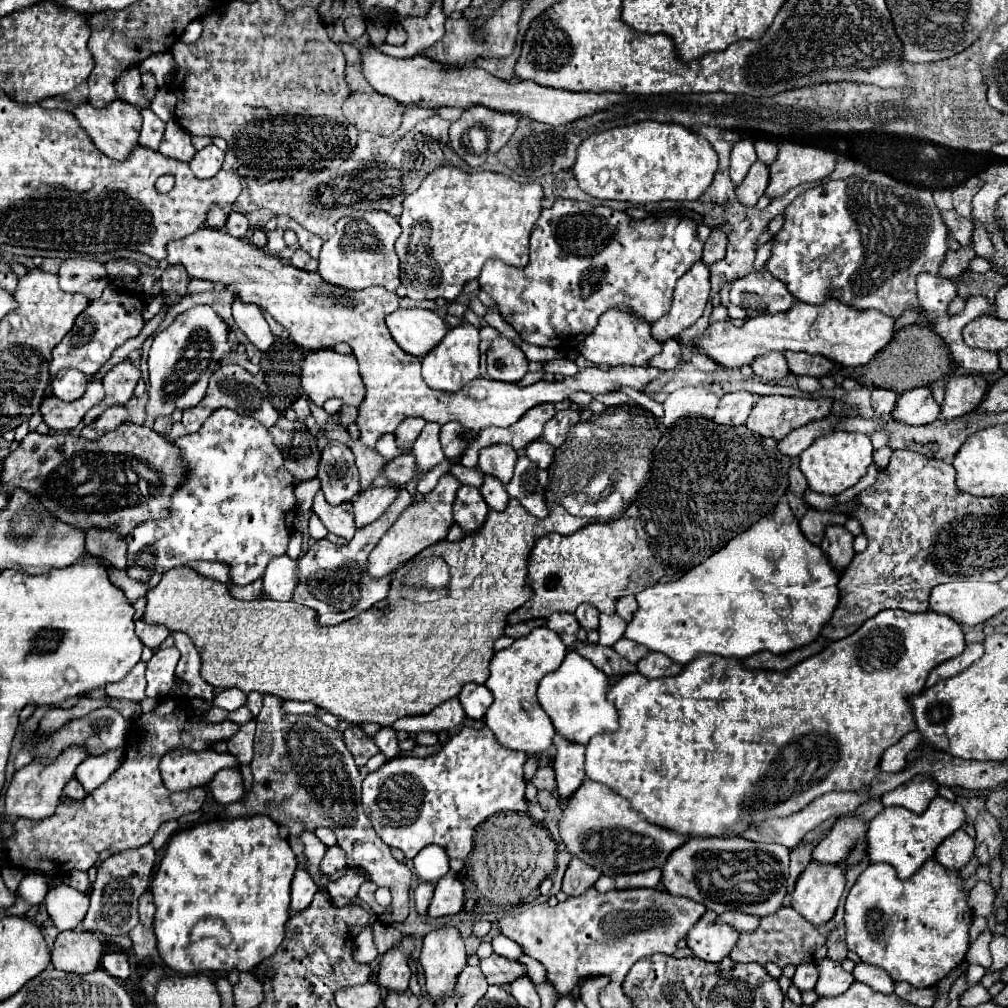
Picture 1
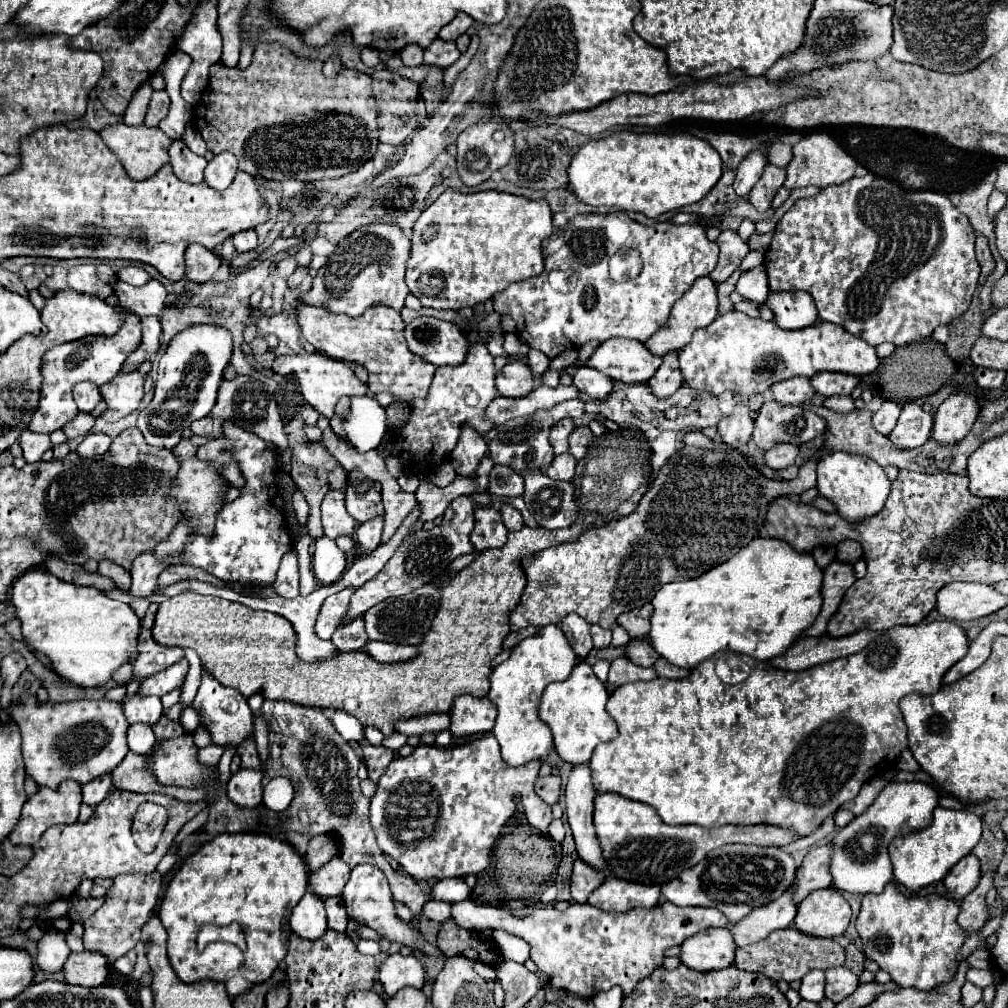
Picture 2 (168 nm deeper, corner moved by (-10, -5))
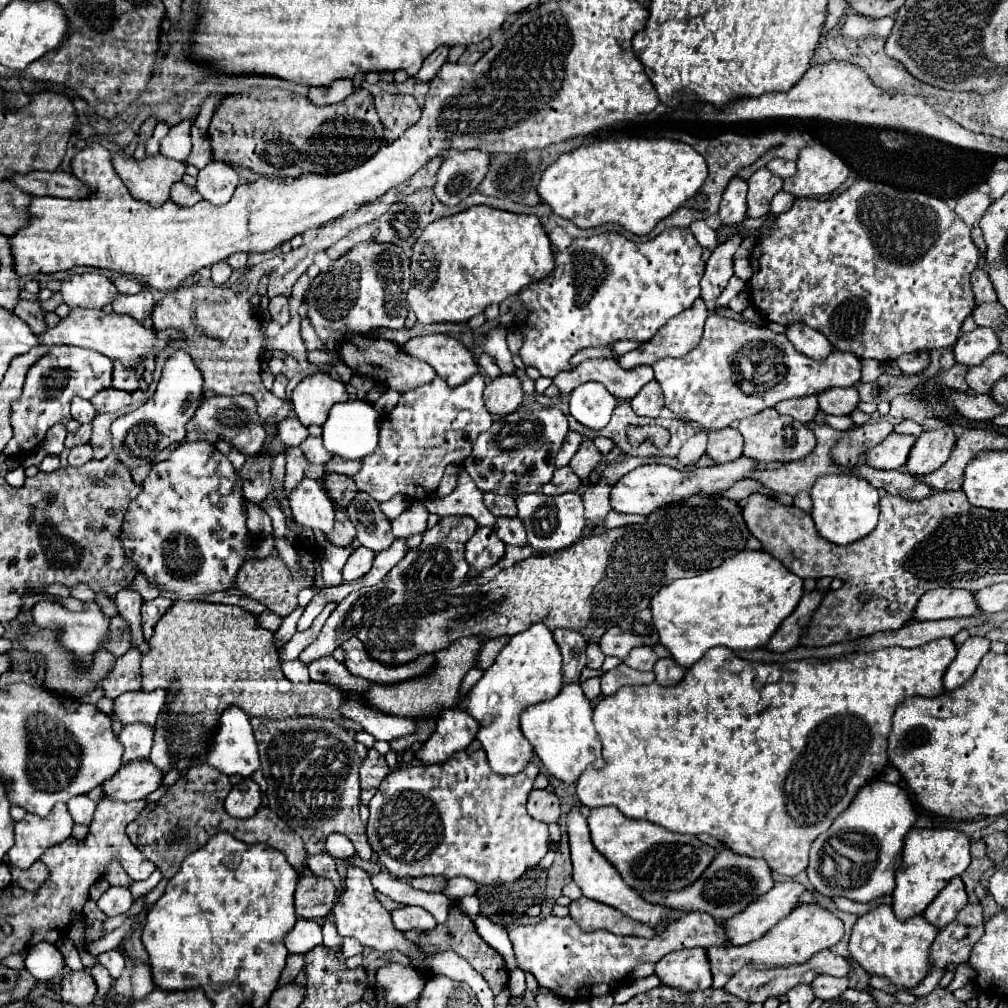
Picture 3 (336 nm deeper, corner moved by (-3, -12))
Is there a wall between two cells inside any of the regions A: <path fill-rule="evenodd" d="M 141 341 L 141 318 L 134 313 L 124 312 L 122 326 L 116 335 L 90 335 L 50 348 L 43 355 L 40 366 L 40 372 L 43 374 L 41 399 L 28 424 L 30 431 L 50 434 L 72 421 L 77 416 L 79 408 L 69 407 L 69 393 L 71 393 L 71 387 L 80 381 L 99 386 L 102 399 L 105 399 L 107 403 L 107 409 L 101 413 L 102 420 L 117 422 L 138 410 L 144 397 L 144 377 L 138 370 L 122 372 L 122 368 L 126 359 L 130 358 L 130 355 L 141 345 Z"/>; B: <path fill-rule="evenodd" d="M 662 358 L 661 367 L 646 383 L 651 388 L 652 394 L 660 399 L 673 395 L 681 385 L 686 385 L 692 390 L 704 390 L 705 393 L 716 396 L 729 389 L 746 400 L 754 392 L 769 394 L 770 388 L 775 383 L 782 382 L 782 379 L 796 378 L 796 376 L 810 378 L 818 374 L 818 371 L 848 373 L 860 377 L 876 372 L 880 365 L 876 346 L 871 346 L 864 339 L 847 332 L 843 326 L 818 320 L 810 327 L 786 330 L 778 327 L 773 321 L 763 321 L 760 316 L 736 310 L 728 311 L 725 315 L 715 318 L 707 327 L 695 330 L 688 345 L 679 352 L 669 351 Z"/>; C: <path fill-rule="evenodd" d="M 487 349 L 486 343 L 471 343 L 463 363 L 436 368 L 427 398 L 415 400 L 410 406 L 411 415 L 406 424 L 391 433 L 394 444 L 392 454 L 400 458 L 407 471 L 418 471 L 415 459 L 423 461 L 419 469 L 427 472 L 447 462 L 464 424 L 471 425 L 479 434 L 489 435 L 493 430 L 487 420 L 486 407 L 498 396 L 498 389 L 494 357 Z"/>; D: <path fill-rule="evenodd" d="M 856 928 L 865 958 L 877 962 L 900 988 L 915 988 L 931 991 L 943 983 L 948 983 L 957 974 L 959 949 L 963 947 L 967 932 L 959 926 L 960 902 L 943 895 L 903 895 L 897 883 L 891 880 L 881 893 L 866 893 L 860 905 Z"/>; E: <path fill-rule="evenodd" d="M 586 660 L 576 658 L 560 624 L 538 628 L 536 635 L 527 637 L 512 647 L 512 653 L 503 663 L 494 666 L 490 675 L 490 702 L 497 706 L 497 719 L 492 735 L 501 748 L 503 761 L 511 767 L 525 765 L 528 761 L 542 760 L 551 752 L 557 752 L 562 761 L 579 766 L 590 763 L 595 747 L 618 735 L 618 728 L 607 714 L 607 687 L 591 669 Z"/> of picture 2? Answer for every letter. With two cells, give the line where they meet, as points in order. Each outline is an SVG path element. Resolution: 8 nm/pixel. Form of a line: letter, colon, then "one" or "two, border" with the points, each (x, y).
A: two, border (121, 372), (110, 380), (99, 387)
B: two, border (678, 352), (679, 372), (685, 384)
C: one
D: one
E: two, border (578, 660), (566, 678), (551, 682), (540, 696), (538, 716), (550, 729), (554, 751)

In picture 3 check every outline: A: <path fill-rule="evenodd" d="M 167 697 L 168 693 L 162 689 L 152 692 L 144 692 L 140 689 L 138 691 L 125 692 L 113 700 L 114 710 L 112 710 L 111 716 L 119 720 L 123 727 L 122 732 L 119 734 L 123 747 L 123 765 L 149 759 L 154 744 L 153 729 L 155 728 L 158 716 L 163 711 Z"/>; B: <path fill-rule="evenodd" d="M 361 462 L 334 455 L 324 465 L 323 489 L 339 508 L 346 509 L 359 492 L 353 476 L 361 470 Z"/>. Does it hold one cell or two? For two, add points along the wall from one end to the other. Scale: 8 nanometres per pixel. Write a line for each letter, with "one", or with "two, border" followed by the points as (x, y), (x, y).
A: two, border (123, 727), (130, 723), (139, 722), (148, 725), (152, 729)
B: two, border (325, 475), (337, 472), (352, 477)

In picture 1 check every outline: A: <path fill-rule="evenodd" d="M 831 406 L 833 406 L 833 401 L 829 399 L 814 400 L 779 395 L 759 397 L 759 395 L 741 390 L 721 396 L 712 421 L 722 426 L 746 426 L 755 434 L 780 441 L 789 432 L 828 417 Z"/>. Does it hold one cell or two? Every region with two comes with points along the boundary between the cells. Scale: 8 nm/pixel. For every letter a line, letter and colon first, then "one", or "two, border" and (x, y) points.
A: two, border (760, 397), (752, 405), (744, 425)

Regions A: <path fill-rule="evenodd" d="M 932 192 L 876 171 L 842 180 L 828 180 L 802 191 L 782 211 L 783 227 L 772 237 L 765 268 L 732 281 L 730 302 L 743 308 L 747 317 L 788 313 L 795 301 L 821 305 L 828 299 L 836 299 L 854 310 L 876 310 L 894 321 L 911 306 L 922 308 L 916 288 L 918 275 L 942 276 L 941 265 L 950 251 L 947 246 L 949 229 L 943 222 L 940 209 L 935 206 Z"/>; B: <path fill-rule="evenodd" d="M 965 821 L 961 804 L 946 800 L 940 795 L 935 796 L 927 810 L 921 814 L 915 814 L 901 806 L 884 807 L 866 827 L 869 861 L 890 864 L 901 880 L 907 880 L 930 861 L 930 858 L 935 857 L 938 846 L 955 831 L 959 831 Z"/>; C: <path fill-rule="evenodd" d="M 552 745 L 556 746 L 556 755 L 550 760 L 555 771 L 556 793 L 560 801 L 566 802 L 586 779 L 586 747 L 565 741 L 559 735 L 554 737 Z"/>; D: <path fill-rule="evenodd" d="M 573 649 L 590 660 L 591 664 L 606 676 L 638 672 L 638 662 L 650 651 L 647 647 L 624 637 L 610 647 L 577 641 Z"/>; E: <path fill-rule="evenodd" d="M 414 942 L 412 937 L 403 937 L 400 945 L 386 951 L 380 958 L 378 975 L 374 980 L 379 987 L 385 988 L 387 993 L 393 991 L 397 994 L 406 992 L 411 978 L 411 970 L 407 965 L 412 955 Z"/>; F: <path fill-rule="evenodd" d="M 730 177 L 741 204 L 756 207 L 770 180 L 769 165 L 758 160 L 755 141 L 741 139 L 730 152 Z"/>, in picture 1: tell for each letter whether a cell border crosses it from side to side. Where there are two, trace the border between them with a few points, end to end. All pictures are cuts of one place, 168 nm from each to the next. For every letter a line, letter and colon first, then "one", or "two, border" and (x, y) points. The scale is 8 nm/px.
A: two, border (764, 269), (776, 277), (796, 300)
B: one
C: one
D: two, border (610, 647), (623, 657), (636, 665)
E: one
F: two, border (757, 158), (743, 179), (735, 186)

